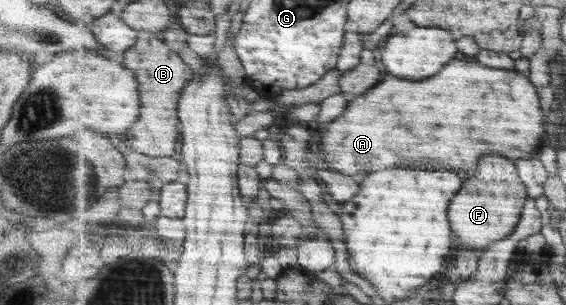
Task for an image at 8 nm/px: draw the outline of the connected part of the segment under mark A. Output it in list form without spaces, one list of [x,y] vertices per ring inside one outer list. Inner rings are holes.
[[[464,60],[450,62],[438,76],[430,80],[426,79],[424,82],[389,77],[386,79],[388,82],[380,82],[380,86],[358,96],[348,106],[348,112],[340,116],[340,120],[334,120],[318,129],[317,139],[313,146],[320,155],[316,166],[321,166],[321,168],[330,166],[336,172],[354,176],[362,172],[370,174],[370,172],[380,172],[386,168],[388,170],[400,168],[402,164],[408,168],[410,166],[418,168],[418,162],[420,162],[422,170],[456,168],[456,170],[466,170],[466,178],[470,178],[478,172],[478,164],[484,154],[502,152],[510,156],[512,160],[538,155],[539,149],[543,147],[540,144],[544,140],[544,134],[549,130],[544,130],[547,123],[544,122],[540,96],[538,96],[536,84],[530,78],[531,76],[527,77],[516,69],[488,68],[488,66],[482,66],[480,62],[474,64],[474,62],[464,62]]]

